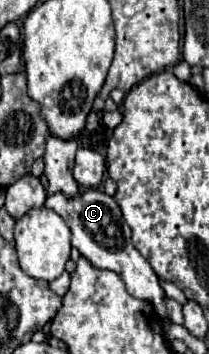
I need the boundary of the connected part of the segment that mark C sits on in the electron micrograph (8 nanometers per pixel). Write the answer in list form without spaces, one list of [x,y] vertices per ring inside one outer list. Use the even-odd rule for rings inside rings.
[[[84,190],[78,198],[72,198],[72,200],[62,198],[62,194],[54,194],[46,198],[46,206],[52,208],[56,214],[60,214],[62,220],[68,224],[72,232],[72,246],[84,258],[88,258],[96,268],[116,272],[124,280],[128,292],[134,298],[150,302],[156,314],[160,318],[166,318],[166,304],[164,304],[166,294],[160,286],[160,280],[154,274],[148,260],[132,244],[132,230],[122,218],[122,212],[112,196],[104,194],[102,190]]]

